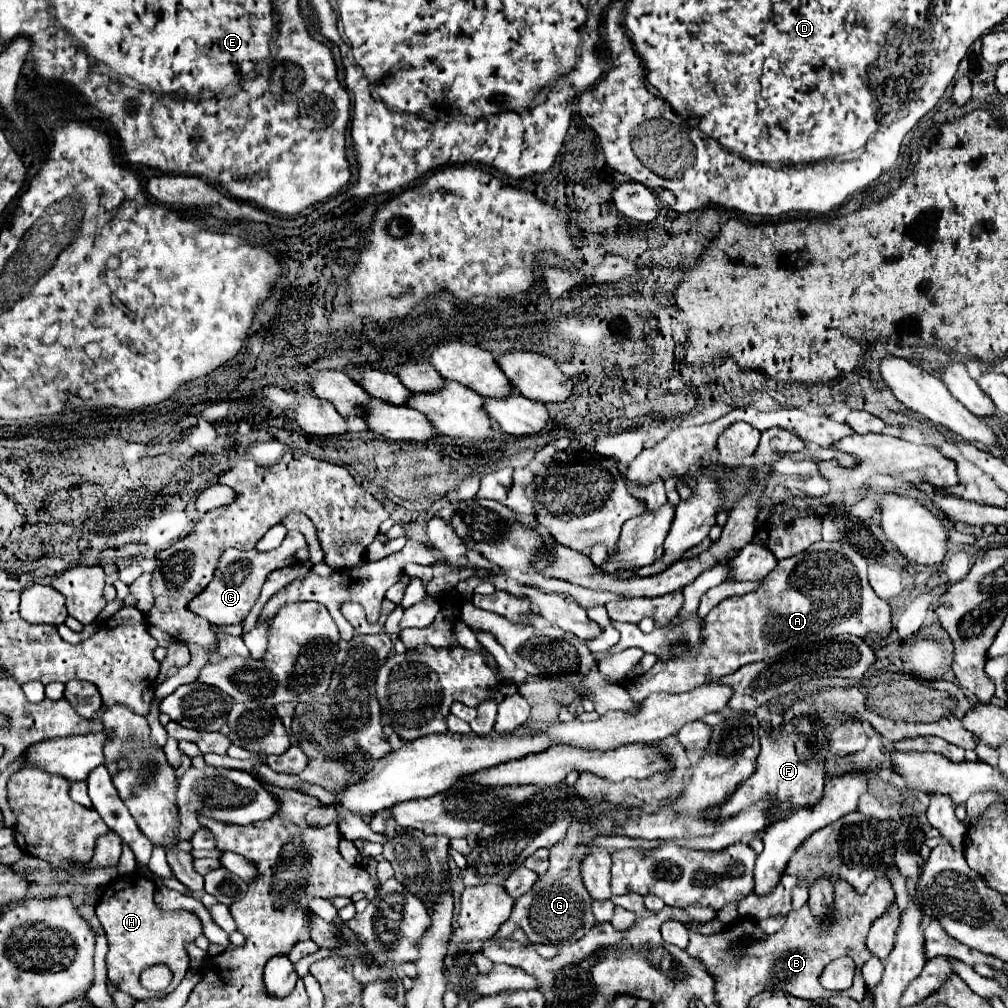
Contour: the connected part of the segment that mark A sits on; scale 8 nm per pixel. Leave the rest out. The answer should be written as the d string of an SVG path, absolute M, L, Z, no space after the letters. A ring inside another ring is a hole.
M818 541L808 551L778 561L758 589L720 601L704 619L700 651L688 651L684 659L656 661L650 671L628 683L628 693L636 703L642 703L654 691L684 693L708 679L730 675L748 663L776 657L794 645L842 633L852 633L868 643L882 641L890 633L890 607L870 587L866 561L856 549Z

